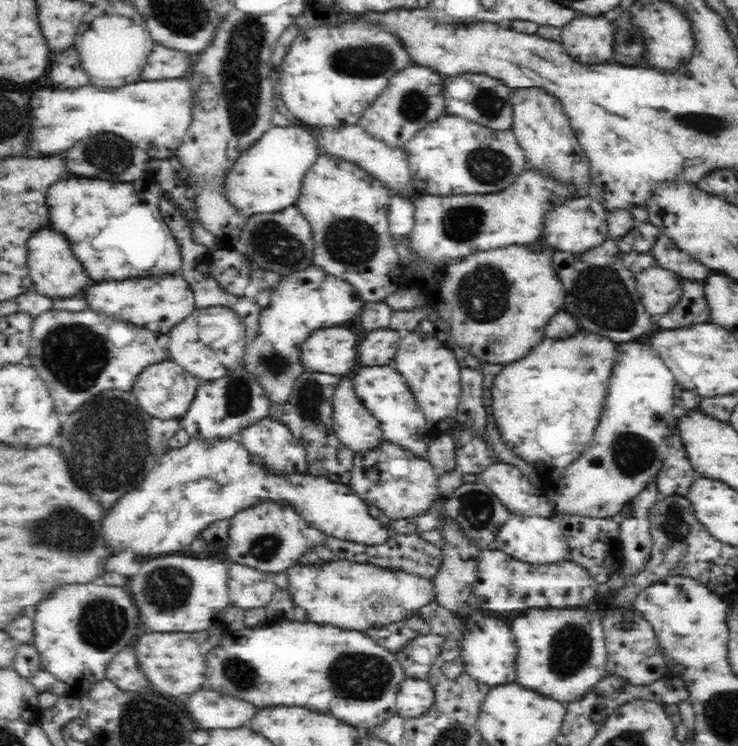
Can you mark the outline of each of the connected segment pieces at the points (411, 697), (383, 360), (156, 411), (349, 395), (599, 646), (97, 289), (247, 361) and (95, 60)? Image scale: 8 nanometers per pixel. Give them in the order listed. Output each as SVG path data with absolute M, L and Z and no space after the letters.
M406 679L397 694L397 722L422 718L433 708L435 700L430 680Z
M374 328L372 332L368 332L366 336L362 336L360 340L360 352L362 352L362 364L364 366L374 366L374 364L390 364L390 360L394 360L396 352L398 352L398 344L400 338L403 338L402 332L394 332L395 329Z
M167 359L143 368L134 380L131 391L148 414L158 417L181 417L188 410L201 383L202 381L186 372L182 366Z
M344 380L335 390L332 416L337 437L357 453L383 442L378 419L352 388L344 386Z
M544 607L527 609L522 616L510 618L513 637L518 650L517 682L524 684L530 690L540 692L553 700L564 704L574 703L590 692L597 682L608 675L609 660L609 633L606 632L606 623L602 614L588 611L586 607Z
M180 271L148 279L141 277L136 280L124 279L122 282L100 282L86 288L86 298L80 298L80 302L98 311L117 314L134 324L164 333L188 319L197 309L194 290Z
M316 264L307 266L306 270L283 275L278 288L271 294L270 306L260 311L260 328L264 330L264 334L256 336L250 332L247 340L248 355L244 358L241 371L253 371L267 395L276 404L287 400L294 378L305 370L299 360L299 346L304 340L321 328L346 325L348 322L356 325L364 311L362 306L365 307L367 302L356 291L353 282L326 272Z
M126 10L122 16L120 12L92 12L86 17L86 30L82 30L82 34L76 38L74 46L78 50L78 58L80 58L80 66L86 68L86 72L90 74L92 84L96 86L122 86L122 84L130 84L132 76L136 76L136 80L140 78L140 68L136 70L136 66L143 66L146 62L140 62L142 58L134 58L134 56L144 56L146 60L150 54L155 40L142 24L138 24L136 20L128 18L131 11Z

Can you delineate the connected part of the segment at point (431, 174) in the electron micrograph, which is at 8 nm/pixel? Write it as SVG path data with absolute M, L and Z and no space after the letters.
M444 114L404 144L414 176L430 195L489 195L505 191L528 169L512 128L496 129L467 118Z

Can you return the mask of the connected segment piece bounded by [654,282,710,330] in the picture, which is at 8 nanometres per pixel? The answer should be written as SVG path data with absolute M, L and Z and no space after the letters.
M684 282L684 294L678 308L670 309L666 316L654 316L654 320L658 320L658 326L664 330L706 323L709 319L710 313L704 290L702 286L696 286L692 282Z

